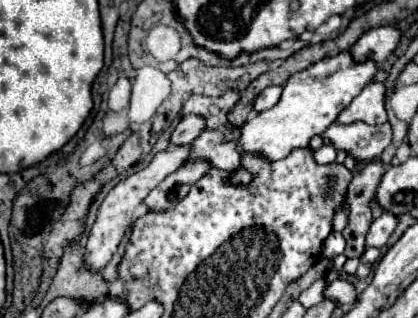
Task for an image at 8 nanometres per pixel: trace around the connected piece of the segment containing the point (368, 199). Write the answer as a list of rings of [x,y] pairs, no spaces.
[[[378,159],[370,161],[354,175],[348,187],[348,203],[350,203],[350,221],[346,229],[342,231],[346,239],[346,257],[360,257],[364,253],[364,241],[366,233],[372,223],[370,203],[374,201],[376,185],[380,183],[380,173],[384,173],[386,165],[382,165]]]

